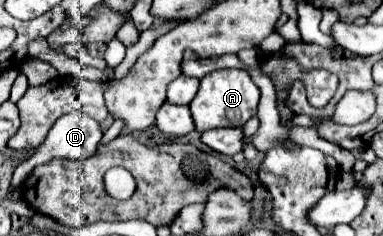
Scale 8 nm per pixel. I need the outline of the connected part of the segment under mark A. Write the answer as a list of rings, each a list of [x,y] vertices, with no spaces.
[[[227,68],[215,70],[201,78],[199,92],[191,102],[191,114],[195,120],[195,128],[199,132],[223,126],[243,126],[251,116],[257,114],[259,104],[259,88],[253,84],[251,76],[245,70]]]

